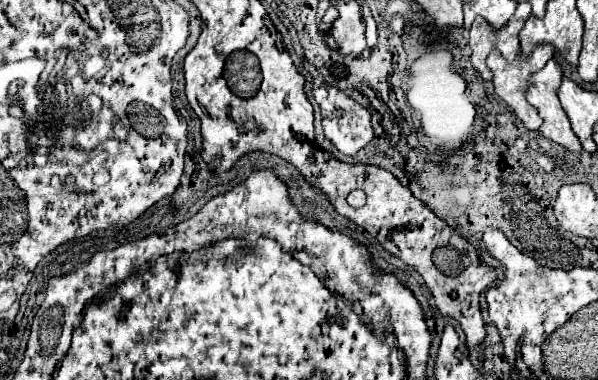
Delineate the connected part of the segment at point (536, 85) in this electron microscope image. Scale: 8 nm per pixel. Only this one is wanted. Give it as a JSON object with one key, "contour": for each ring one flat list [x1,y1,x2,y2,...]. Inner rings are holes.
{"contour":[[552,57,540,71,532,73,532,77,528,79,528,91,524,93,528,103,532,103,540,117,544,119,540,133,550,139,556,141,558,145,570,149,570,151,580,151,580,141,576,139,568,117,556,97,556,87,560,85,562,79,562,67,556,63,556,59]]}

